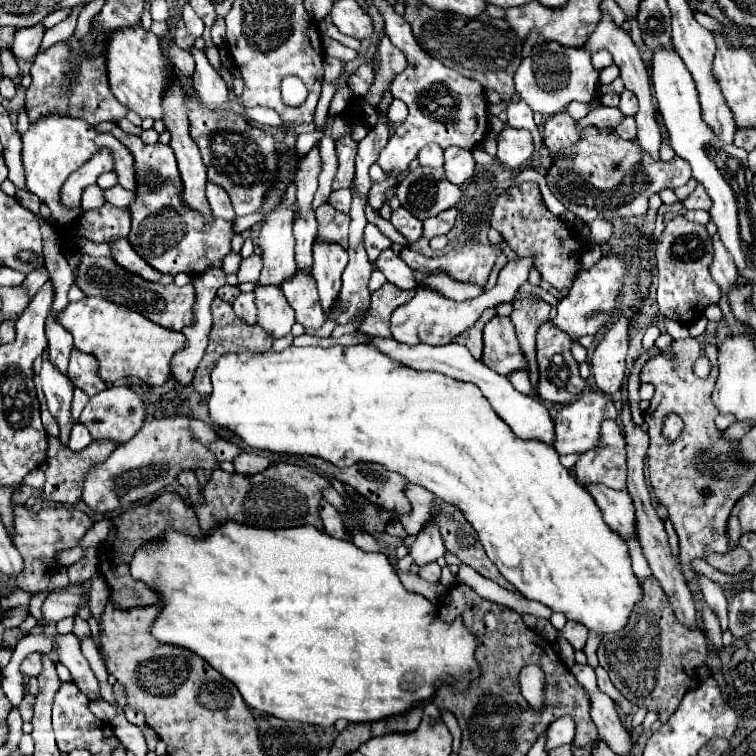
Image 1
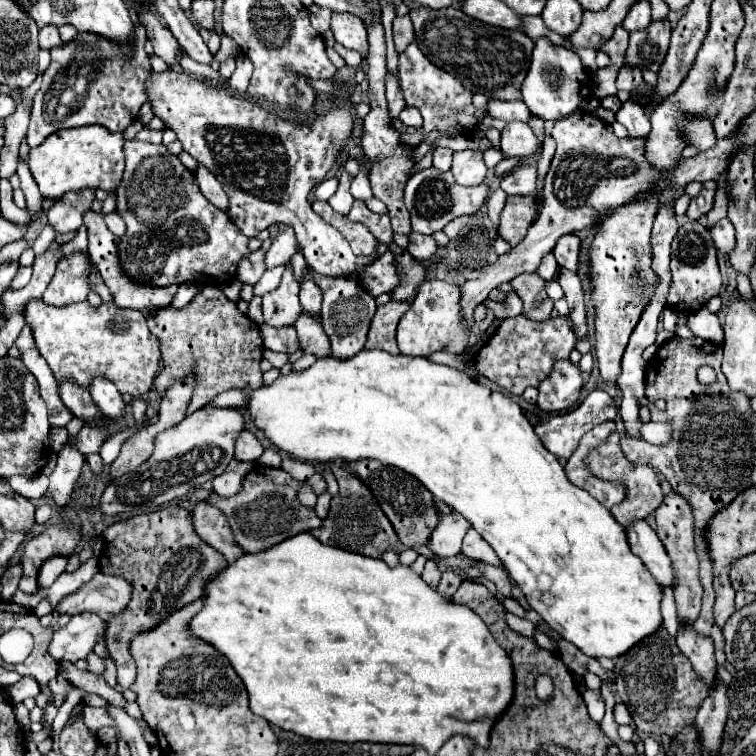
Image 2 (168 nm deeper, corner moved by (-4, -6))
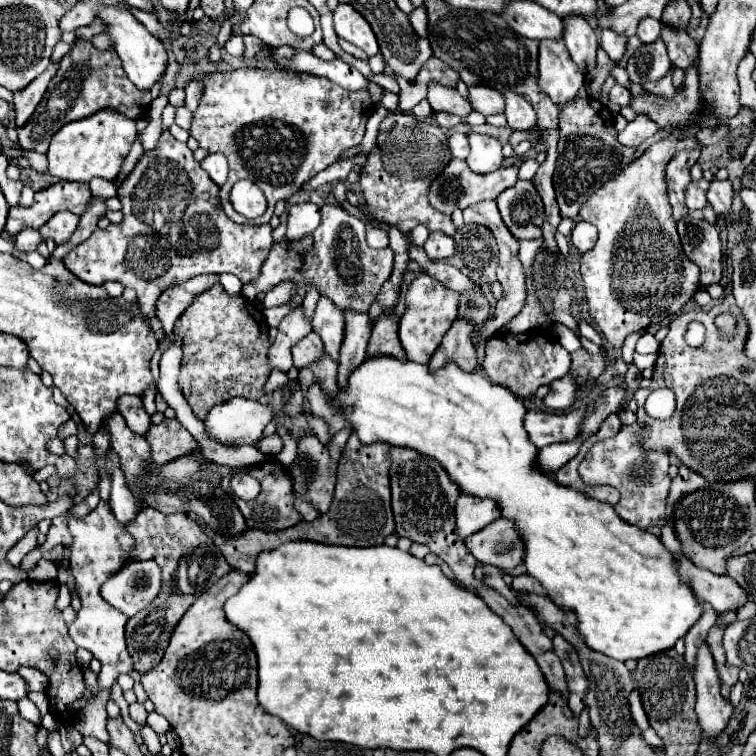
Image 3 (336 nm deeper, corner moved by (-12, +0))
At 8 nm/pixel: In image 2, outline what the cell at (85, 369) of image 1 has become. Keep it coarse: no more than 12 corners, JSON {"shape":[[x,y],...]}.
{"shape":[[96,377],[90,395],[112,421],[126,413],[116,385]]}

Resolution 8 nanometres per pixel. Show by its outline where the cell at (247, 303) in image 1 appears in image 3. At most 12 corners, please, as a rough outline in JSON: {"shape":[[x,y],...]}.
{"shape":[[280,283],[266,293],[264,307],[276,307],[294,295],[292,283]]}

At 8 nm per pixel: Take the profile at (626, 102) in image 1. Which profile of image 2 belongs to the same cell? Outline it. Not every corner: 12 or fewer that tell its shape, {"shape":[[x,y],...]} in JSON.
{"shape":[[634,101],[622,103],[616,119],[628,137],[648,137],[650,121]]}

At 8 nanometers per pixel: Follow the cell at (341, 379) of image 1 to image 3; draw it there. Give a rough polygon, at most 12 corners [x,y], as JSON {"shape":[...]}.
{"shape":[[366,357],[310,415],[438,461],[612,659],[740,609],[538,467],[526,405],[478,371]]}

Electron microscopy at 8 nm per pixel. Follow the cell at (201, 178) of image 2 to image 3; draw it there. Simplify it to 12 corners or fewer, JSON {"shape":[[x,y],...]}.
{"shape":[[212,153],[200,165],[218,187],[228,177],[224,155]]}

